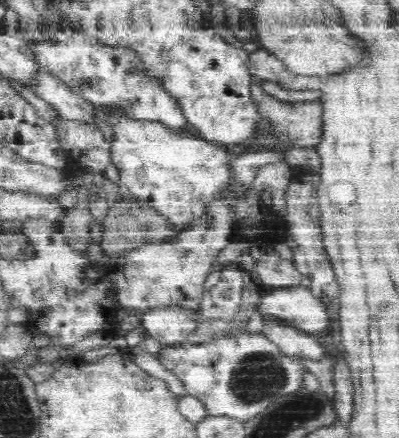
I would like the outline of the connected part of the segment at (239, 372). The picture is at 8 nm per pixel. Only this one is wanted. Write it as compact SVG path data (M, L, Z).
M237 331L235 334L213 339L201 345L180 343L167 346L159 355L161 364L175 373L187 391L186 395L195 396L209 408L211 416L227 416L244 422L263 413L275 399L297 393L304 388L305 375L309 373L304 360L283 353L277 344L265 332L250 333Z

